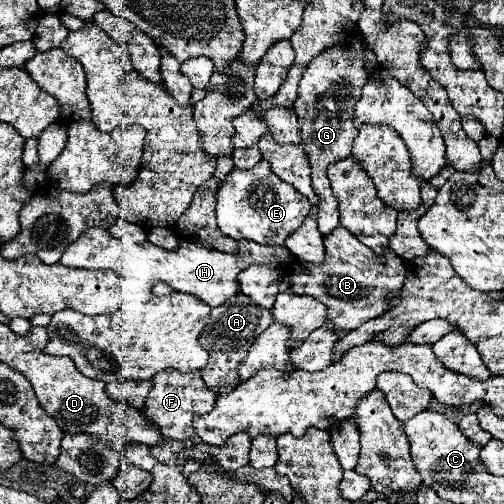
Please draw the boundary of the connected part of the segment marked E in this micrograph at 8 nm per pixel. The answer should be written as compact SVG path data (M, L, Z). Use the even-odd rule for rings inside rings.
M260 160L250 170L234 168L222 186L218 188L216 200L216 222L218 228L234 240L252 240L256 244L282 246L286 236L294 232L302 220L310 214L310 202L298 194L288 182L280 180L266 160Z

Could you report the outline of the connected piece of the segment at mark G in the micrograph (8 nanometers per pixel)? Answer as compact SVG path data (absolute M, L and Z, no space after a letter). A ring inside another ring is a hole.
M352 38L350 44L338 44L316 56L310 66L306 68L300 84L298 84L298 96L294 100L294 112L298 114L298 122L302 128L302 146L310 160L312 168L312 186L318 194L318 230L322 236L328 236L338 224L338 202L332 194L330 180L326 176L326 168L332 162L338 162L346 156L350 156L352 140L356 136L356 128L352 124L354 106L362 96L362 88L368 80L368 72L364 68L364 52L362 42Z

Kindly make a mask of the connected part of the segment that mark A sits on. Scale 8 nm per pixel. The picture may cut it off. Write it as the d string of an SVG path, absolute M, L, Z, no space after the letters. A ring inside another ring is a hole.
M238 292L234 298L228 298L222 306L216 306L210 310L210 320L204 326L202 336L200 336L202 348L210 354L208 364L200 370L206 388L210 388L216 394L228 394L228 392L232 392L234 386L240 384L238 364L246 358L246 352L248 352L250 344L254 342L254 336L258 336L258 332L264 332L266 324L270 324L270 322L272 322L270 310L254 304L242 292Z

